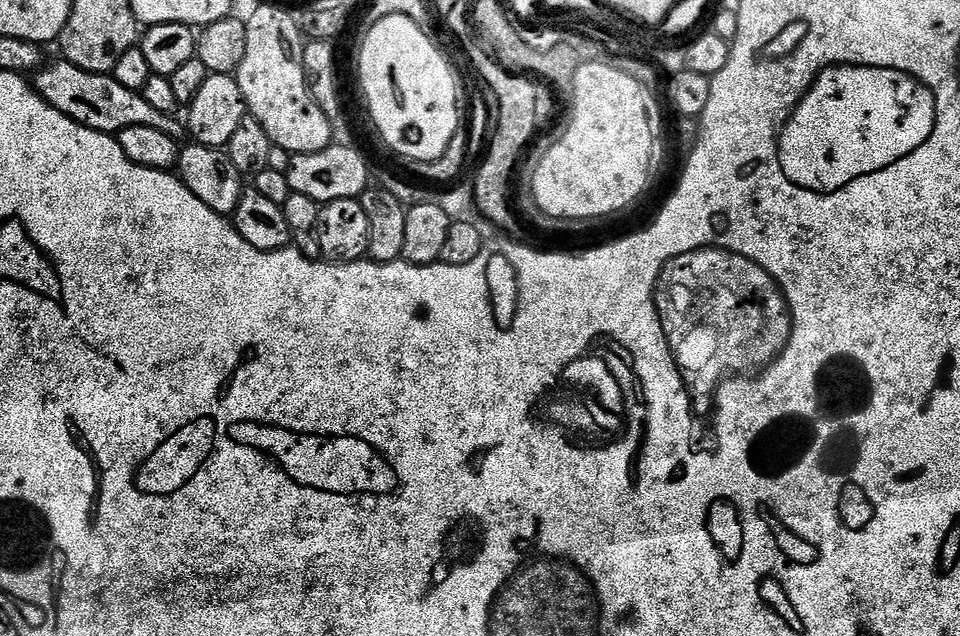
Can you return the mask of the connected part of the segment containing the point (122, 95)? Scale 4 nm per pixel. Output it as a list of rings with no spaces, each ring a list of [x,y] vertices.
[[[67,62],[59,63],[49,63],[41,67],[34,76],[36,93],[54,110],[66,114],[71,120],[90,130],[99,132],[118,134],[130,126],[154,126],[154,130],[170,134],[170,138],[177,142],[185,139],[185,125],[181,121],[179,124],[175,115],[154,110],[154,106],[146,102],[144,95],[126,90],[126,86],[122,86],[122,82],[118,82],[115,75],[87,72]]]

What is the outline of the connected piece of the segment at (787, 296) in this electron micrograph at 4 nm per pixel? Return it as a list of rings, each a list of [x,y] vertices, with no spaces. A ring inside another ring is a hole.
[[[696,244],[693,248],[684,248],[684,252],[676,252],[676,256],[668,256],[668,260],[656,268],[652,292],[648,294],[662,325],[670,358],[676,360],[674,371],[678,378],[682,378],[690,402],[692,431],[699,440],[695,445],[696,452],[709,456],[718,454],[722,442],[728,439],[728,436],[718,434],[722,393],[732,385],[733,378],[755,384],[765,378],[772,361],[800,334],[796,329],[796,298],[790,294],[790,286],[782,282],[782,274],[774,271],[774,266],[760,264],[756,256],[748,256],[748,252],[740,252],[740,248],[728,248],[728,244]]]

